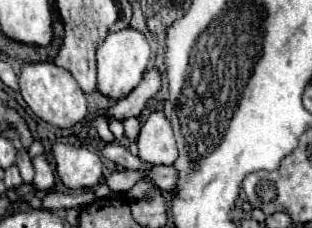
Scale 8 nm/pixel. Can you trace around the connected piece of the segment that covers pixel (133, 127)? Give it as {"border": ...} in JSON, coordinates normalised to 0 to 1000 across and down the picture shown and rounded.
{"border":[[[401,518],[394,526],[394,553],[401,553],[401,596],[413,605],[413,623],[420,623],[420,667],[426,675],[439,675],[439,649],[433,649],[433,605],[439,605],[439,588],[446,588],[446,535],[439,535],[439,518]]]}

